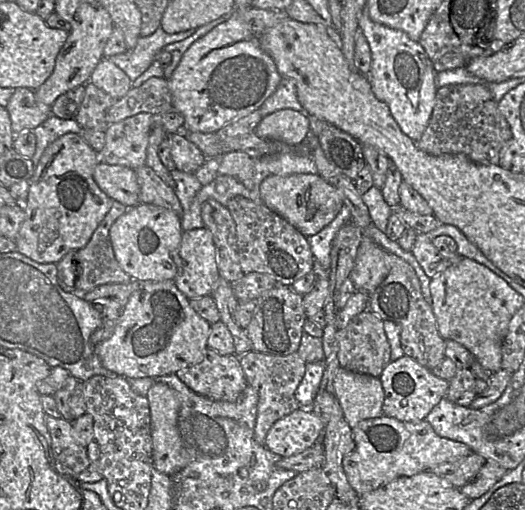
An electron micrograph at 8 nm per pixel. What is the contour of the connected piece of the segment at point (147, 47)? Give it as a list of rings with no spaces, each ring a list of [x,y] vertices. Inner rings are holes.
[[[159,28],[148,37],[140,37],[133,49],[107,59],[123,70],[133,82],[152,65],[155,55],[160,50],[169,44],[188,38],[195,31],[187,30],[177,34],[168,34]]]

